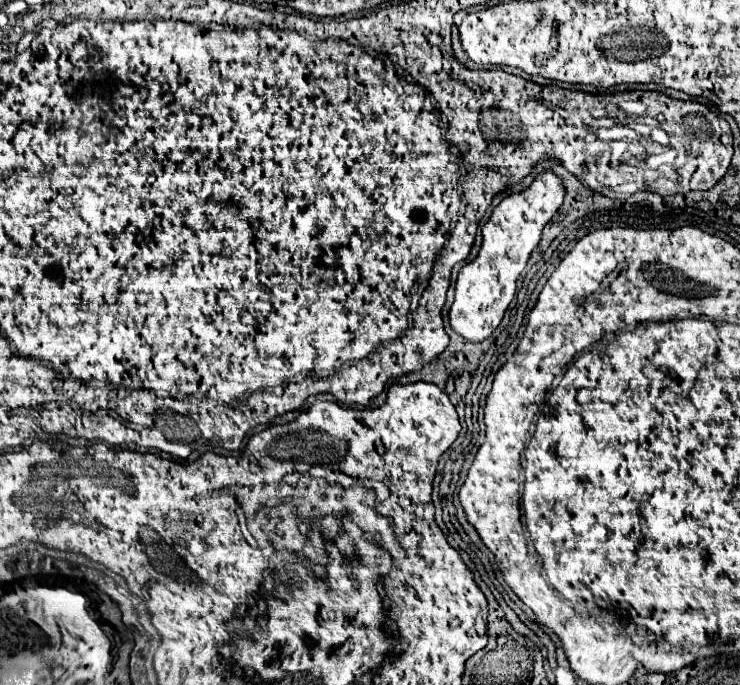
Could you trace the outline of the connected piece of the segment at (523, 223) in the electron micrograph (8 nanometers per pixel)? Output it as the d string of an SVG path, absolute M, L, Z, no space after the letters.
M552 170L540 172L534 182L522 190L512 192L494 208L490 220L482 228L482 248L478 256L466 264L456 282L454 304L450 308L450 326L468 342L482 342L500 326L508 304L516 292L516 280L524 270L530 252L538 246L542 228L550 222L556 210L564 204L566 188Z

